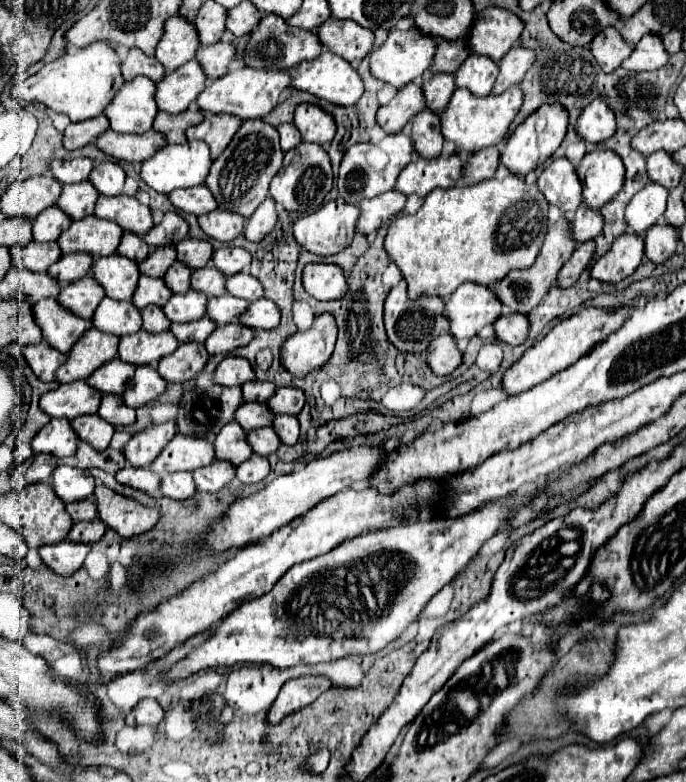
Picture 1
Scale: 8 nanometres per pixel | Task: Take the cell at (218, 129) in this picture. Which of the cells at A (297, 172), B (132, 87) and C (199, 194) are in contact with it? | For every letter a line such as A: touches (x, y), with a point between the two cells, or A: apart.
A: apart
B: apart
C: apart

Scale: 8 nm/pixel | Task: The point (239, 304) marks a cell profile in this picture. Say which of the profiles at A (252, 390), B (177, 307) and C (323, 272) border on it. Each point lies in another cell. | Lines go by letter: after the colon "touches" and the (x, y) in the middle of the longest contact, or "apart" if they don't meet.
A: apart
B: touches (205, 306)
C: apart

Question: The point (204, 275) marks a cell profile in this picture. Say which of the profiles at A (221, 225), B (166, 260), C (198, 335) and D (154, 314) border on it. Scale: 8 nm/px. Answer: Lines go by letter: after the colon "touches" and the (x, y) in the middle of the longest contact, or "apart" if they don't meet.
A: apart
B: apart
C: apart
D: apart

